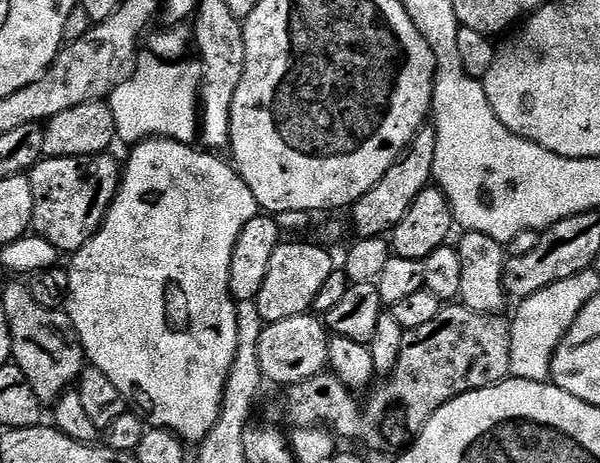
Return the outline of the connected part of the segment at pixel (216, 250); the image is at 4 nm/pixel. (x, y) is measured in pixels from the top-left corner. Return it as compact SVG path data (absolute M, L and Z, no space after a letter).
M148 138L138 143L129 153L130 159L124 162L122 182L118 186L114 203L102 221L102 229L94 233L88 244L73 251L71 258L74 259L68 264L70 279L64 309L80 336L89 365L99 369L123 394L131 407L139 406L134 408L140 411L141 417L151 427L169 430L181 438L183 443L201 444L221 414L225 384L237 354L237 305L230 295L232 252L244 224L258 215L260 207L256 196L252 196L252 188L244 184L237 169L217 153L207 152L194 144L173 142L171 138Z

